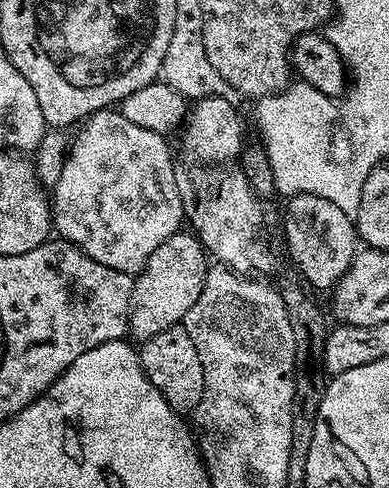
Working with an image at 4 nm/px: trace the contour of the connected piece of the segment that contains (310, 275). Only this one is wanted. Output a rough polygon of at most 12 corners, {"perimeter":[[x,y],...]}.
{"perimeter":[[307,193],[285,204],[286,249],[311,290],[354,261],[351,214]]}

